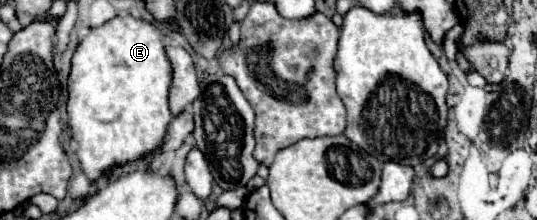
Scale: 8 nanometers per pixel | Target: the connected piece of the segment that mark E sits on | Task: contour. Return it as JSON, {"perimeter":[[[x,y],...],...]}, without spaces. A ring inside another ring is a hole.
{"perimeter":[[[132,16],[114,18],[80,42],[72,58],[68,80],[68,126],[78,142],[76,154],[90,182],[112,172],[114,164],[146,162],[164,142],[166,126],[172,120],[168,90],[172,68],[162,44],[162,32]]]}

